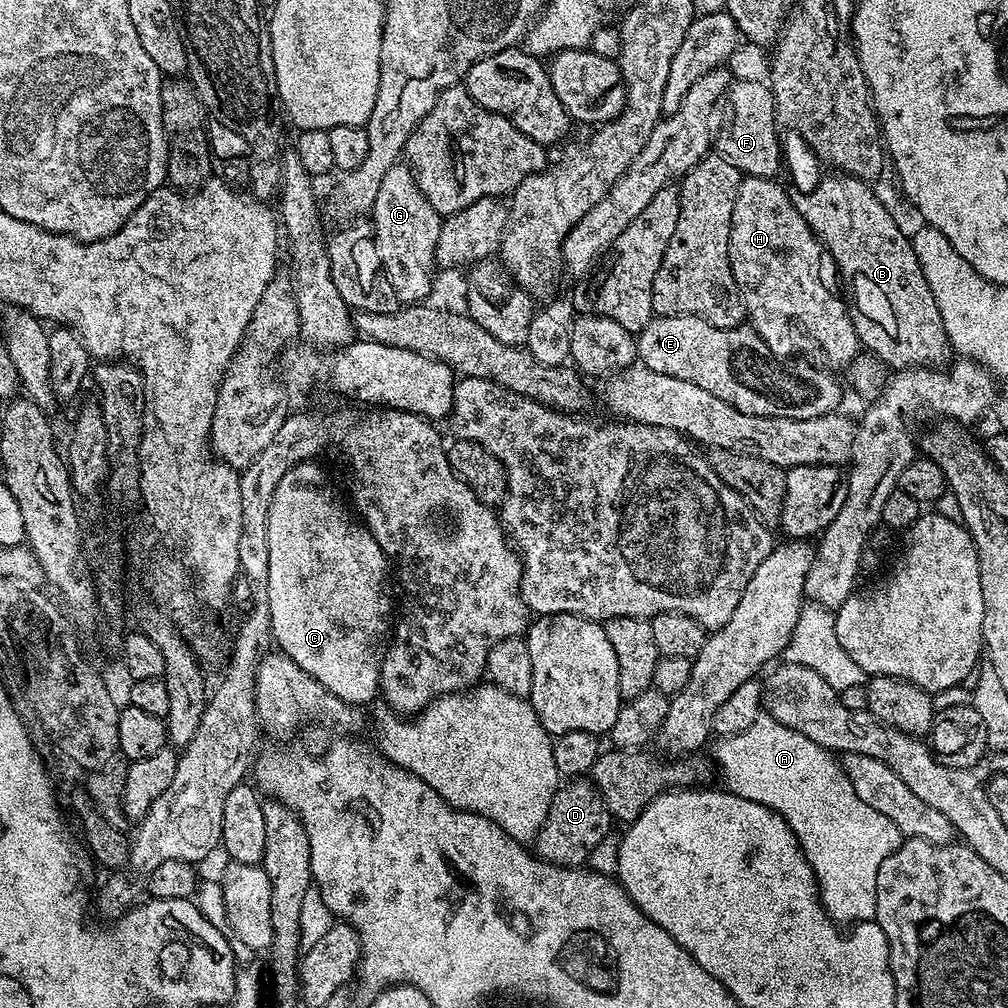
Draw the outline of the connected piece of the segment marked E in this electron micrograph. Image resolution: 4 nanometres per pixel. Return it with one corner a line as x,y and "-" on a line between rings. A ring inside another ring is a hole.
656,316
636,336
636,354
643,367
694,382
742,414
801,420
825,416
841,407
840,384
831,371
800,360
804,358
772,355
750,326
719,328
697,316

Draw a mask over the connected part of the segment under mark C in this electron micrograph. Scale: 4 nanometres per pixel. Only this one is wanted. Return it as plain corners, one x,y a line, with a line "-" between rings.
316,462
294,466
278,482
268,522
268,598
275,647
298,662
306,674
322,682
344,704
359,706
377,699
380,691
382,652
376,647
385,643
390,632
390,620
384,617
386,557
376,539
345,504

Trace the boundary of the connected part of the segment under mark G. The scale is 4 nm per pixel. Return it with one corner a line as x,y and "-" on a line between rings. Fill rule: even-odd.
397,162
390,170
386,170
386,178
382,178
382,186
378,186
378,198
374,198
370,219
372,234
375,237
376,259
382,269
382,280
392,288
392,295
404,306
427,301
428,295
431,294
436,247
442,231
442,217
430,206
430,202
426,202
407,163

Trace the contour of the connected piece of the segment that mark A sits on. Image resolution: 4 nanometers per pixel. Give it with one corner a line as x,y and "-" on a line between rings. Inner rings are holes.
767,714
759,716
750,730
715,742
714,764
718,776
724,779
723,787
738,798
766,806
787,822
814,870
820,901
833,921
875,921
878,866
882,866
882,862
898,850
902,837
898,826
894,826
886,814
878,814
878,810
866,806
866,802
854,794
854,786
850,786
850,778
846,778
839,759
833,758
828,749
818,746
818,742
810,742
806,734
782,726
782,722

